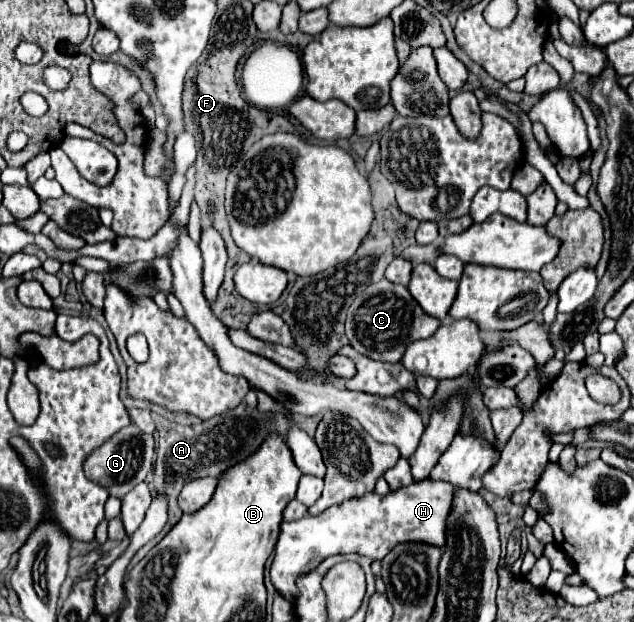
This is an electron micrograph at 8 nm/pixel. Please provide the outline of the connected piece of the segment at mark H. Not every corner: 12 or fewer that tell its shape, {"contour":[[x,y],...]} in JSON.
{"contour":[[423,480],[281,522],[271,582],[291,604],[325,558],[445,546],[455,488]]}

